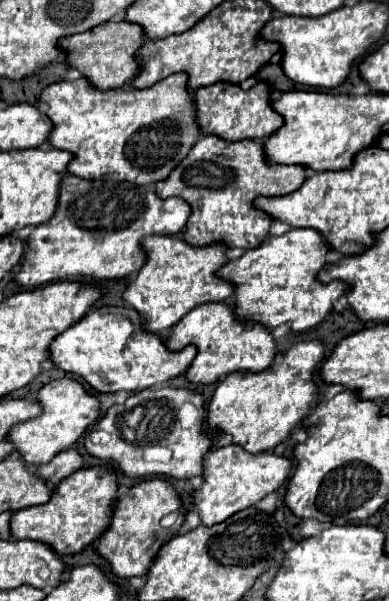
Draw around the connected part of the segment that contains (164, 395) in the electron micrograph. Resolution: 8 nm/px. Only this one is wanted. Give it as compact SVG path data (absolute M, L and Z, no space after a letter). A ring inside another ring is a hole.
M145 389L141 393L131 395L121 405L111 405L107 413L89 429L85 435L85 451L91 457L113 461L115 467L127 475L127 477L173 477L173 479L189 479L195 475L201 475L203 471L203 455L209 453L213 439L211 433L205 427L205 407L203 397L189 389ZM183 403L193 403L197 411L201 413L201 421L189 429L183 429L177 421L177 409ZM103 431L109 435L109 441L105 443L93 443L91 433ZM149 445L161 445L173 451L173 457L169 463L147 463L143 459L143 449Z

